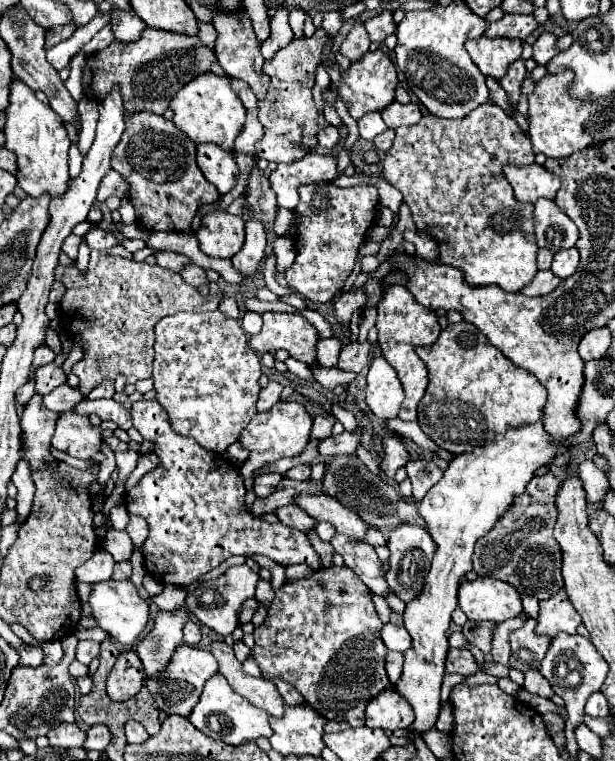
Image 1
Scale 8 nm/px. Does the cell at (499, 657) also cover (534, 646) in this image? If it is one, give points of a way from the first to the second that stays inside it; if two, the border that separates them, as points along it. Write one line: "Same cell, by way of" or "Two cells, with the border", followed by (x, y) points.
Two cells, with the border (510, 667), (509, 660), (511, 655), (511, 647), (509, 644), (509, 634), (513, 630), (517, 630), (518, 627), (523, 626), (527, 617)

